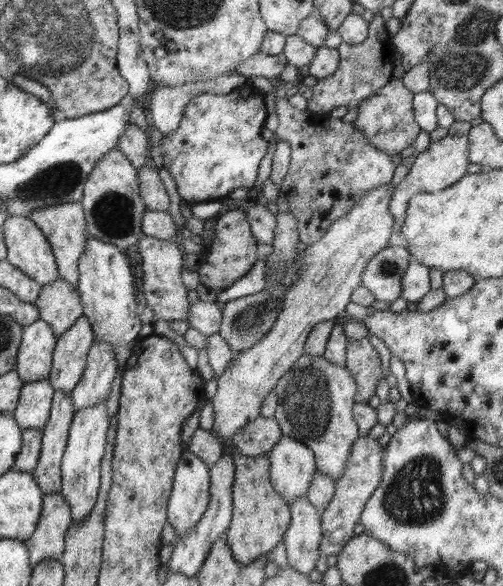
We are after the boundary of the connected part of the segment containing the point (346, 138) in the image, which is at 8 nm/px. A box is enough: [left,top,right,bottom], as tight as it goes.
[273,83,395,246]

